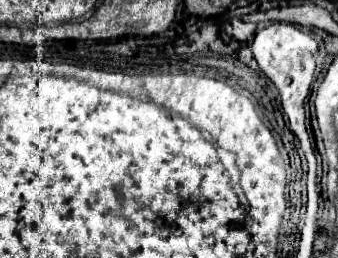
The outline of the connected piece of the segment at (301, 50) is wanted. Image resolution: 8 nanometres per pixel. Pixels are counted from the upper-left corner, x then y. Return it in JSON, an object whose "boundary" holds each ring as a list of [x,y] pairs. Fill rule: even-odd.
{"boundary":[[[272,23],[272,25],[264,27],[264,29],[260,29],[260,31],[256,33],[256,37],[254,37],[254,43],[252,43],[252,55],[254,55],[256,63],[258,63],[258,67],[264,71],[264,75],[278,87],[278,93],[281,97],[281,106],[289,120],[290,129],[294,135],[296,135],[301,149],[306,153],[308,163],[308,201],[306,203],[305,224],[300,232],[301,238],[304,238],[304,240],[312,239],[317,233],[317,212],[320,200],[316,180],[316,153],[312,148],[310,135],[306,129],[306,109],[304,109],[304,101],[306,101],[308,89],[310,89],[310,85],[312,85],[312,79],[314,79],[316,53],[318,53],[318,41],[316,41],[310,33],[304,33],[304,31],[300,31],[296,25],[288,25],[288,23]],[[305,236],[309,236],[309,238],[307,237],[307,239],[305,239]]]}

